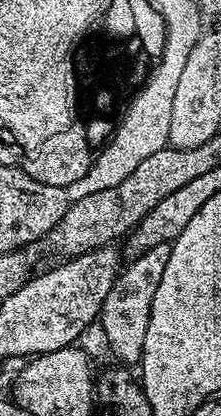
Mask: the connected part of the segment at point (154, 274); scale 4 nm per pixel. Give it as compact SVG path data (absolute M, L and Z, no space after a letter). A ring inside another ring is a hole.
M158 244L153 250L145 250L145 254L134 257L131 264L120 271L109 290L109 298L99 311L98 327L103 327L103 336L116 356L116 361L127 366L135 366L143 359L145 346L145 330L149 330L149 314L153 306L153 294L157 294L157 286L161 282L161 274L165 274L165 262L169 262L171 244Z

